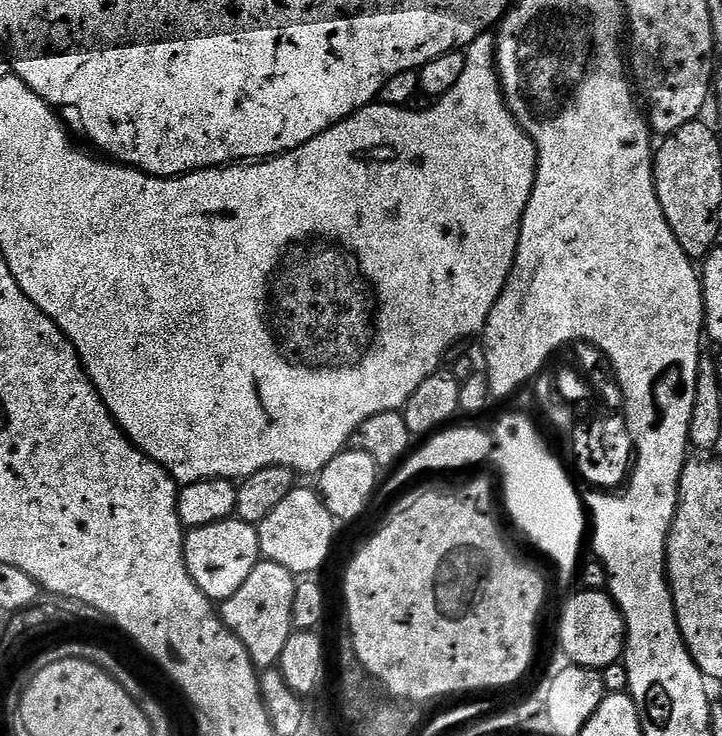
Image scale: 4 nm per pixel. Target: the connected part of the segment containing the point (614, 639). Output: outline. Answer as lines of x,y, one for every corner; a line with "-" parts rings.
580,590
568,600
560,616
560,644
567,658
583,668
602,670
617,663
624,655
624,615
616,607
607,591

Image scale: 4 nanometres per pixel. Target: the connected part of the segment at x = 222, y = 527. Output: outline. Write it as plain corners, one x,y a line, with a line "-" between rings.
235,518
219,520
210,526
191,529
184,538
184,561
190,578
213,602
223,602
238,594
238,589
250,570
261,563
260,539
256,533
257,525
247,524

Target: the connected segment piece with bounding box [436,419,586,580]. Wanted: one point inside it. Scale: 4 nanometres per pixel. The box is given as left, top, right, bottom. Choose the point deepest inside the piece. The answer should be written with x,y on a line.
536,493

